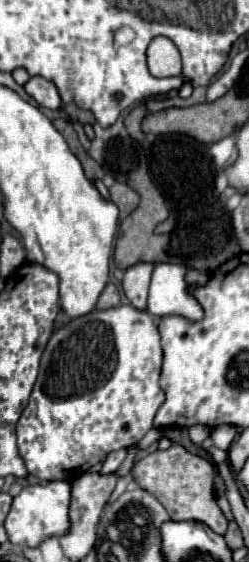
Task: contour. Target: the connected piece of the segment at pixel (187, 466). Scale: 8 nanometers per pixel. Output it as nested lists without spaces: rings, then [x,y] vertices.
[[[173,444],[169,450],[157,450],[137,460],[131,468],[133,480],[145,492],[153,494],[163,508],[169,512],[171,520],[197,520],[207,524],[217,534],[225,534],[227,518],[217,506],[213,492],[213,464],[201,456],[189,454],[181,444]]]

